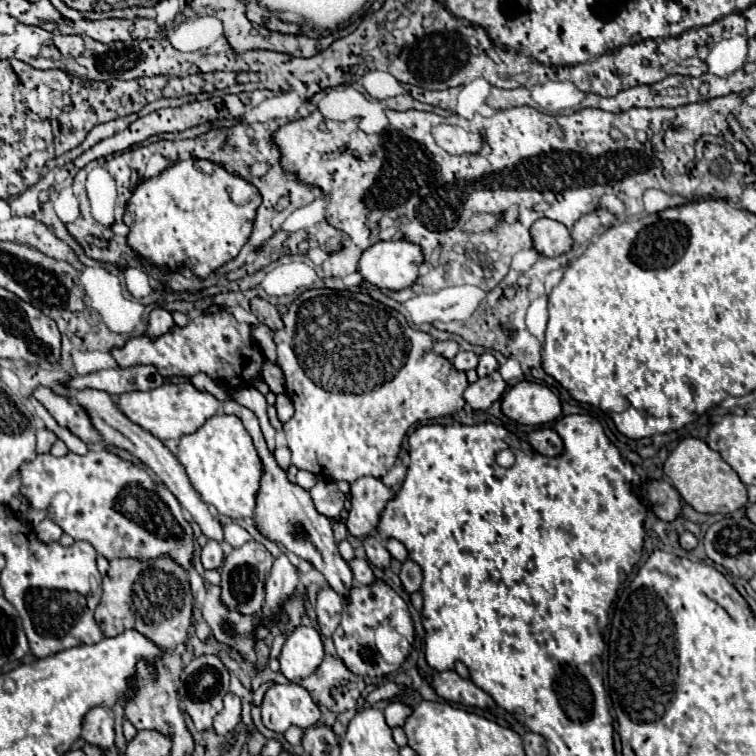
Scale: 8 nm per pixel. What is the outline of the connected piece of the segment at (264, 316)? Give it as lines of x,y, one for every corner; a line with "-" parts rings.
254,298
250,304
252,304
252,312
254,312
254,316
258,318
258,322
266,324
272,332
284,328
282,318
280,318
276,306
272,306
270,302
266,302
266,300
262,300
262,298

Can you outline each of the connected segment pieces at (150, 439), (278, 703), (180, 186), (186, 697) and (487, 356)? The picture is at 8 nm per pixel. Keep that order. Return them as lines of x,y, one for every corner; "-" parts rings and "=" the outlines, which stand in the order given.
84,388
80,392
74,394
74,400
78,406
82,406
86,412
88,412
88,418
92,422
92,426
100,432
100,436
104,438
106,444
110,446
116,446
116,448
122,448
126,452
130,452
132,456
136,456
144,466
148,466
156,478
178,498
178,502
182,504
184,510
190,512
192,520
200,526
202,534
210,540
216,540
216,542
224,542
224,532
222,532
222,526
220,522
212,516
210,508
202,502
200,494
194,490
194,486
190,486
190,480
186,478
186,472
182,470
182,464
178,462
178,458
164,446
162,440
154,438
150,432
142,430
140,426
134,426
128,418
122,418
122,414
118,414
118,410
114,410
114,400
110,398
110,394
106,392
100,392
100,390
92,390
92,388
=
294,682
268,688
260,708
264,726
278,734
286,732
290,726
306,730
320,720
320,708
312,700
310,692
=
188,158
188,160
182,160
182,162
176,162
172,164
166,172
162,172
160,176
156,178
150,178
150,180
144,180
140,182
140,186
134,190
132,198
128,200
126,204
126,212
124,212
124,224
130,228
128,232
128,246
144,260
148,260
150,264
158,266
158,268
166,268
170,272
176,272
178,268
190,268
194,272
196,278
208,278
216,268
220,268
222,264
230,262
232,258
238,256
240,248
246,244
246,240
250,238
252,234
252,226
254,226
254,216
256,216
256,208
258,208
258,190
254,190
254,186
242,178
234,178
230,176
222,166
214,166
212,162
198,162
196,158
=
214,654
198,656
182,670
182,674
180,674
178,682
176,682
180,710
186,712
192,718
198,732
212,728
214,716
222,710
222,698
228,692
228,684
230,684
230,674
228,674
224,662
=
484,352
484,354
480,356
478,366
476,366
478,376
480,376
480,378
482,378
482,376
488,376
488,374
492,374
494,370
498,370
498,362
496,362
496,358
494,358
490,352

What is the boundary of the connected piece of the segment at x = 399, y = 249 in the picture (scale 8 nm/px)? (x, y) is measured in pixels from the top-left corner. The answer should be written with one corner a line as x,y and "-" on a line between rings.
388,240
370,246
358,262
362,278
380,290
404,290
418,278
422,252
406,240

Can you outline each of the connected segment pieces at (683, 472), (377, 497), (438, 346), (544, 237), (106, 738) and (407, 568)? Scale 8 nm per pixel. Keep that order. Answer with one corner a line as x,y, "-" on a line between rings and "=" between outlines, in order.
684,438
668,456
664,474
670,478
672,486
680,492
684,502
688,502
698,512
732,514
748,504
746,486
742,484
738,474
722,460
718,452
708,448
708,444
700,438
=
372,476
358,478
350,488
352,508
348,512
348,524
346,524
348,532
360,540
374,534
384,506
394,496
396,496
394,490
384,486
378,478
=
446,340
446,342
434,342
434,348
432,348
436,354
452,360
454,354
460,350
460,346
454,342
454,340
=
540,218
532,224
532,238
534,248
542,256
560,256
572,248
570,230
550,218
=
92,708
84,718
82,738
92,746
108,750
114,744
114,716
110,710
=
406,560
400,570
400,580
402,580
402,586
408,594
418,592
422,586
422,568
416,562

